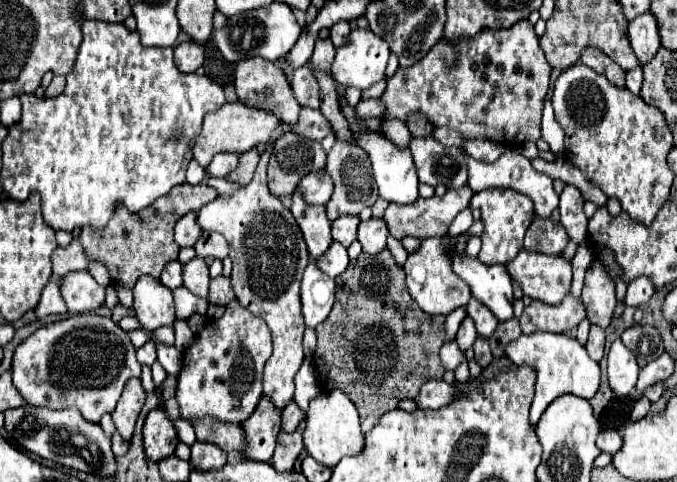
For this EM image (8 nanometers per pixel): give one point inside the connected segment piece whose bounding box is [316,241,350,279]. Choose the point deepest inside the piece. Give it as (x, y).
(334, 262)

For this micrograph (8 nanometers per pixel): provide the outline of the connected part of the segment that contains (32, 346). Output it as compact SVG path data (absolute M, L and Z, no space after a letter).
M84 313L40 327L24 339L12 359L12 381L28 405L48 409L76 407L90 423L112 413L126 381L140 377L140 363L126 331L112 319Z

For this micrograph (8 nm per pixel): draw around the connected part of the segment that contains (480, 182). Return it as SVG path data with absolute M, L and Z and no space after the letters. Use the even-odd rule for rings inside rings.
M460 149L460 151L462 151L462 155L464 155L466 165L468 165L468 171L470 171L470 181L468 181L468 185L470 185L472 191L484 191L484 189L488 189L488 187L512 187L514 191L522 191L524 195L528 195L528 197L532 199L532 203L534 203L536 215L540 215L540 217L544 217L544 219L548 219L548 217L554 213L554 209L558 209L558 195L556 195L554 189L552 189L552 179L550 179L548 175L544 175L544 173L534 171L532 165L530 165L530 161L528 161L526 157L522 157L522 155L518 153L518 149L506 149L506 151L500 155L500 159L498 159L496 163L490 163L490 165L472 159L472 157L466 153L466 149Z

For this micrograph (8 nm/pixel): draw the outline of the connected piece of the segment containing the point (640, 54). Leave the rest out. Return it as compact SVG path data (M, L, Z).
M640 15L636 17L630 27L628 27L628 37L630 37L630 45L636 53L636 57L640 59L640 63L648 63L652 61L652 55L656 55L656 51L660 51L660 27L656 29L656 19L654 15Z

